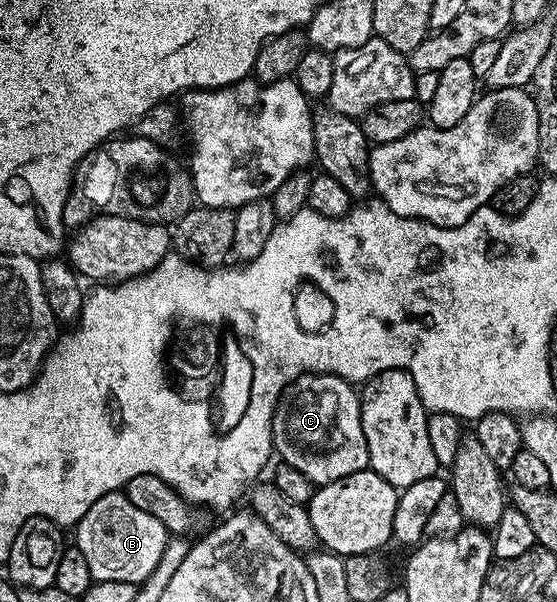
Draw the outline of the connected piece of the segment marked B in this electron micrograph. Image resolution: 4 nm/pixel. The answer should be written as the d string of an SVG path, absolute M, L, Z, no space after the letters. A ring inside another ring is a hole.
M125 492L101 496L77 525L75 548L84 554L94 581L132 582L140 585L150 577L170 542L170 534L156 517L130 502Z

